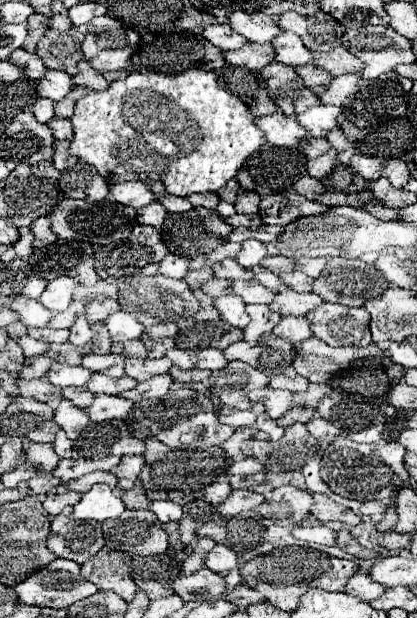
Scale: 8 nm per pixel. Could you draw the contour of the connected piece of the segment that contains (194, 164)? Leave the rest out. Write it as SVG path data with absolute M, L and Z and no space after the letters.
M192 68L192 70L180 72L176 76L158 74L158 72L132 72L124 80L112 82L108 90L104 90L104 92L90 92L82 100L78 100L74 116L70 120L74 124L74 138L70 140L72 142L70 144L70 154L80 158L80 160L86 160L92 166L96 166L100 176L106 178L110 184L114 184L114 182L128 182L128 180L140 180L144 176L158 176L158 180L162 180L166 184L166 190L170 194L174 194L174 196L190 196L190 194L196 194L196 192L218 192L220 188L226 186L226 182L230 178L234 178L238 174L238 170L244 166L244 162L254 152L258 152L262 146L266 146L266 136L262 136L258 126L254 126L256 116L252 114L250 106L244 104L238 96L230 94L224 88L224 84L220 82L220 76L216 72L202 70L202 68Z

